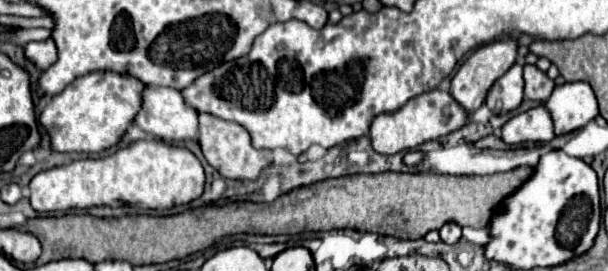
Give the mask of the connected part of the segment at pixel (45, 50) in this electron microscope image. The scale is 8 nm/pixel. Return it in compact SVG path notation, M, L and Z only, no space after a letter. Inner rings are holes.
M46 39L46 41L30 41L26 47L26 57L30 61L34 61L34 65L38 69L48 69L50 65L54 65L58 61L58 51L56 51L56 45L52 39Z

